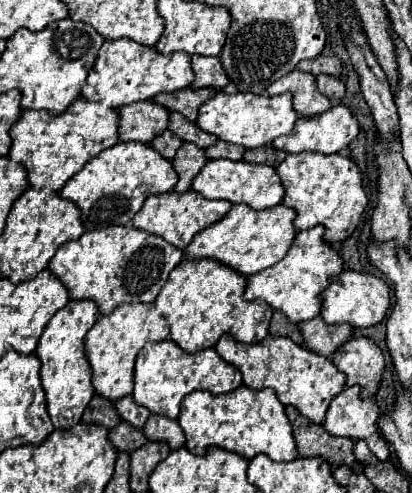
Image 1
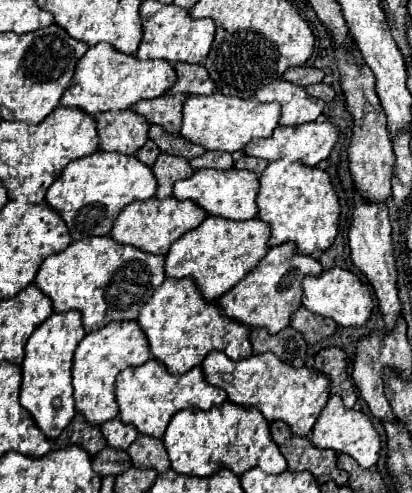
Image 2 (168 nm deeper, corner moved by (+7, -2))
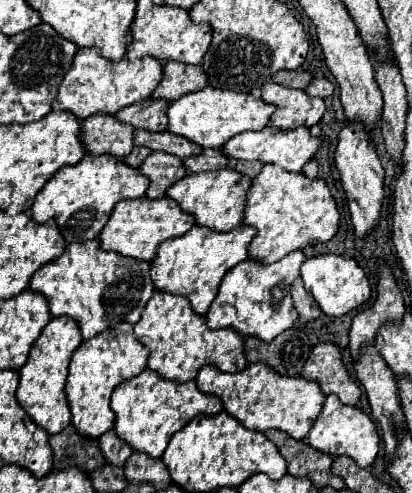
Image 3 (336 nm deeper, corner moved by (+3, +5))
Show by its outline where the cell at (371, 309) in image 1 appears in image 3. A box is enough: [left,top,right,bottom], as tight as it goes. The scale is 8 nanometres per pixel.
[300,253,370,317]

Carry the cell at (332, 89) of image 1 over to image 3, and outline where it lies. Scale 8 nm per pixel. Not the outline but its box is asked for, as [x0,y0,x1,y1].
[306,77,334,99]

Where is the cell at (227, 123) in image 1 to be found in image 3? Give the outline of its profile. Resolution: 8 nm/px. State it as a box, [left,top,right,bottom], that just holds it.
[168,87,272,149]

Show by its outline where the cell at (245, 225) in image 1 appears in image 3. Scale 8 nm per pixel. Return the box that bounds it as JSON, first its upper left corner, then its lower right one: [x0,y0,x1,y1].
[150,225,254,317]

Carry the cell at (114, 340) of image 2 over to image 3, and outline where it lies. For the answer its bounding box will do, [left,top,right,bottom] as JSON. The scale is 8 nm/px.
[66,323,148,439]

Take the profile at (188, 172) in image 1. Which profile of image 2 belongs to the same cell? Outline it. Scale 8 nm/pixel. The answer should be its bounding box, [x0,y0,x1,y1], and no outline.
[152,152,194,198]

